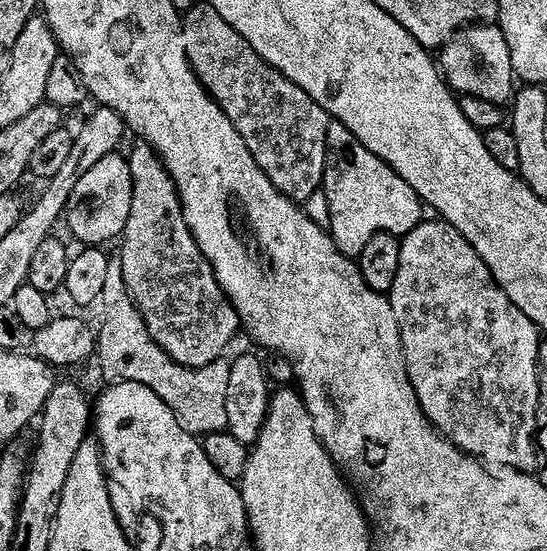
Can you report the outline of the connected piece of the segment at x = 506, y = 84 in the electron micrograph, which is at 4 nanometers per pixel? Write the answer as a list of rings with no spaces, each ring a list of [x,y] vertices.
[[[498,24],[468,25],[443,46],[441,56],[441,72],[456,94],[485,99],[498,106],[514,98],[517,78],[513,71],[513,59],[509,55],[509,43],[505,43],[505,35]]]

